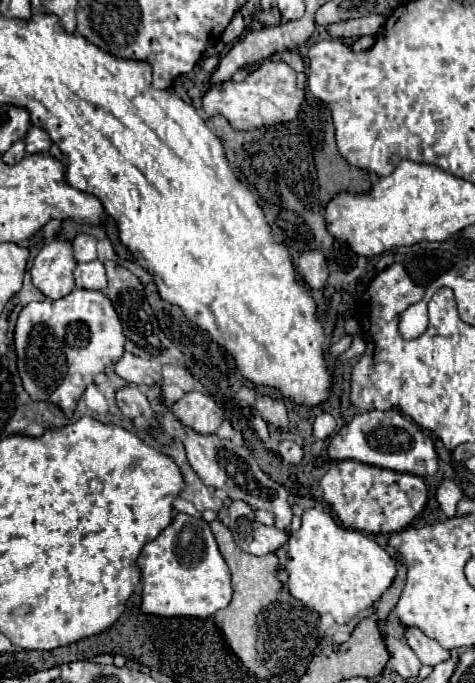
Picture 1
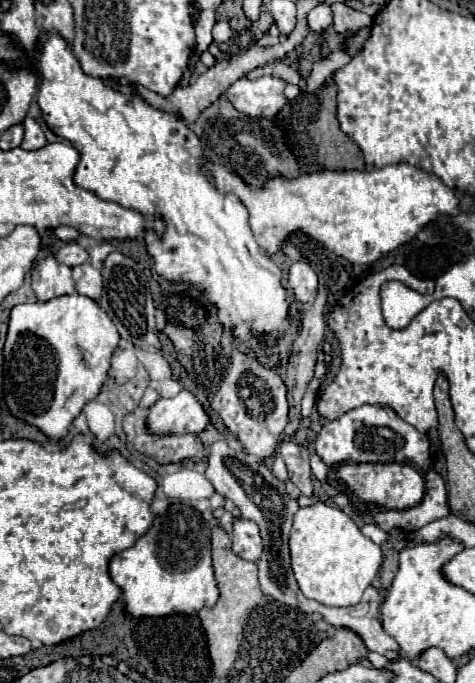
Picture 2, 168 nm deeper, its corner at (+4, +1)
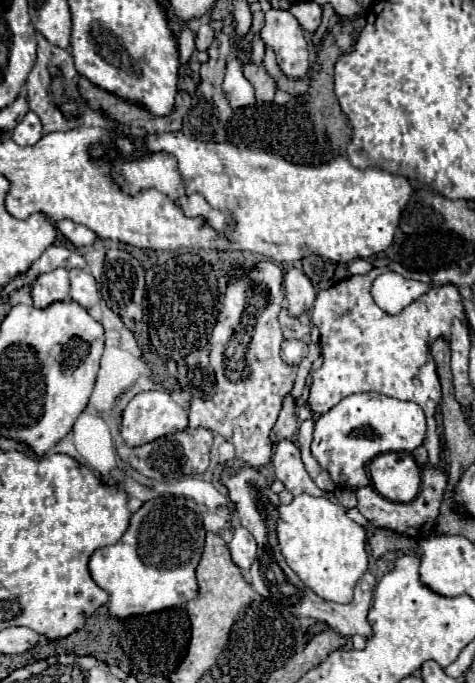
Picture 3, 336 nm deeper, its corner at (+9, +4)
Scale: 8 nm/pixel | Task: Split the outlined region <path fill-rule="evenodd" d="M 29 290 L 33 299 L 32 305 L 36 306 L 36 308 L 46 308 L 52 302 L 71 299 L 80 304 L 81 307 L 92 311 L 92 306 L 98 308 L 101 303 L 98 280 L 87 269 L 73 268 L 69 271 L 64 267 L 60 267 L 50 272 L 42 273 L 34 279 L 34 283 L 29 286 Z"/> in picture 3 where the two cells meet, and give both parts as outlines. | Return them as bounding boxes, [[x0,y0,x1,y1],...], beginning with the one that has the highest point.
[[29,267,70,308],[69,268,100,310]]

